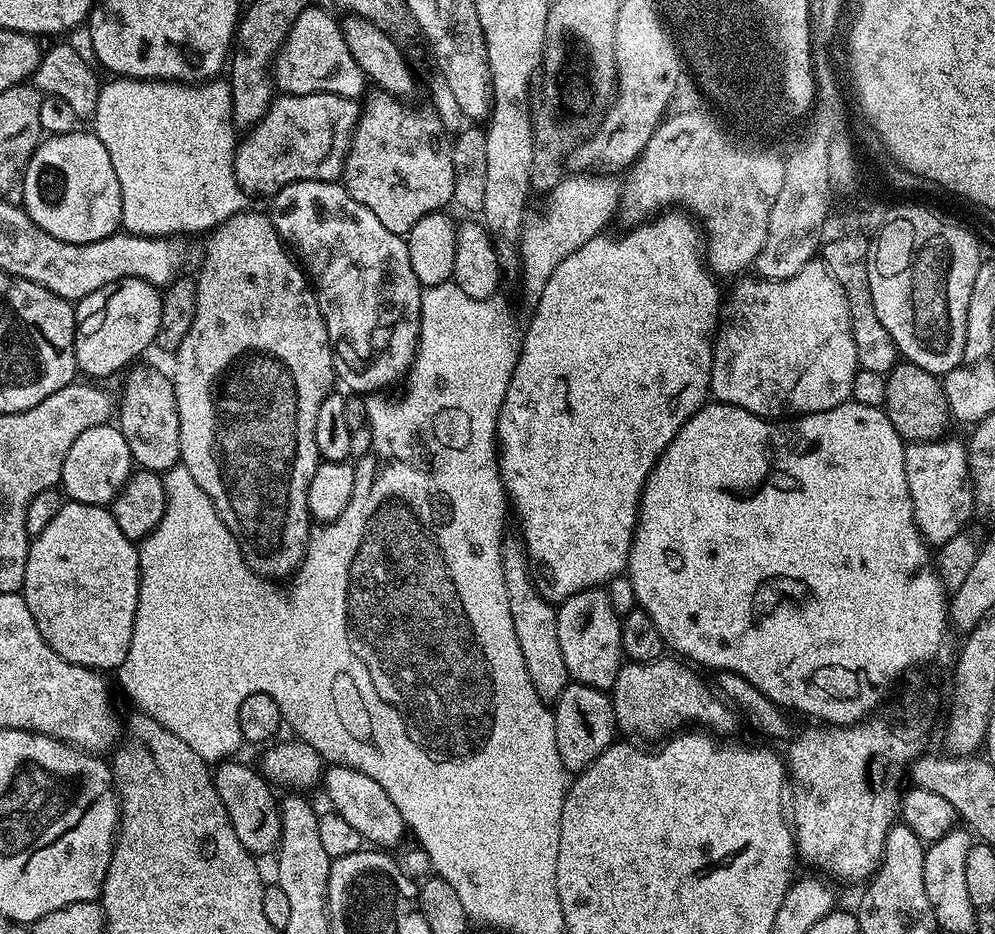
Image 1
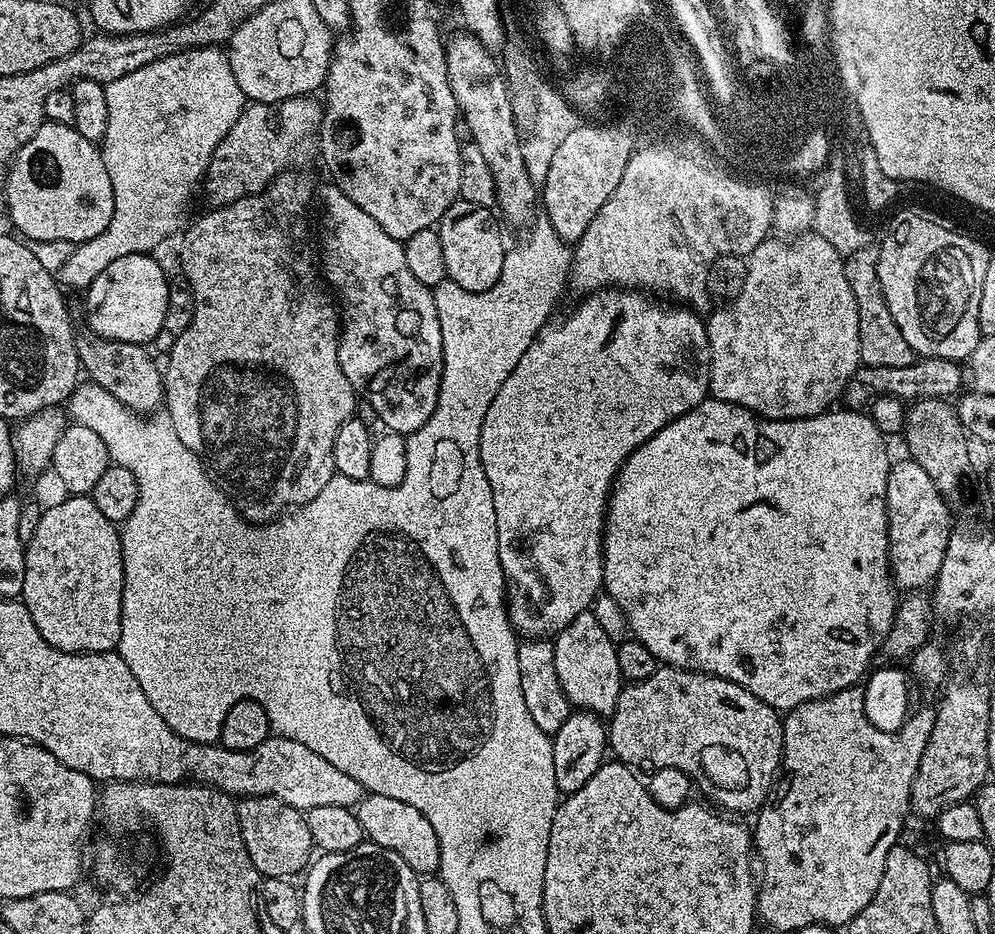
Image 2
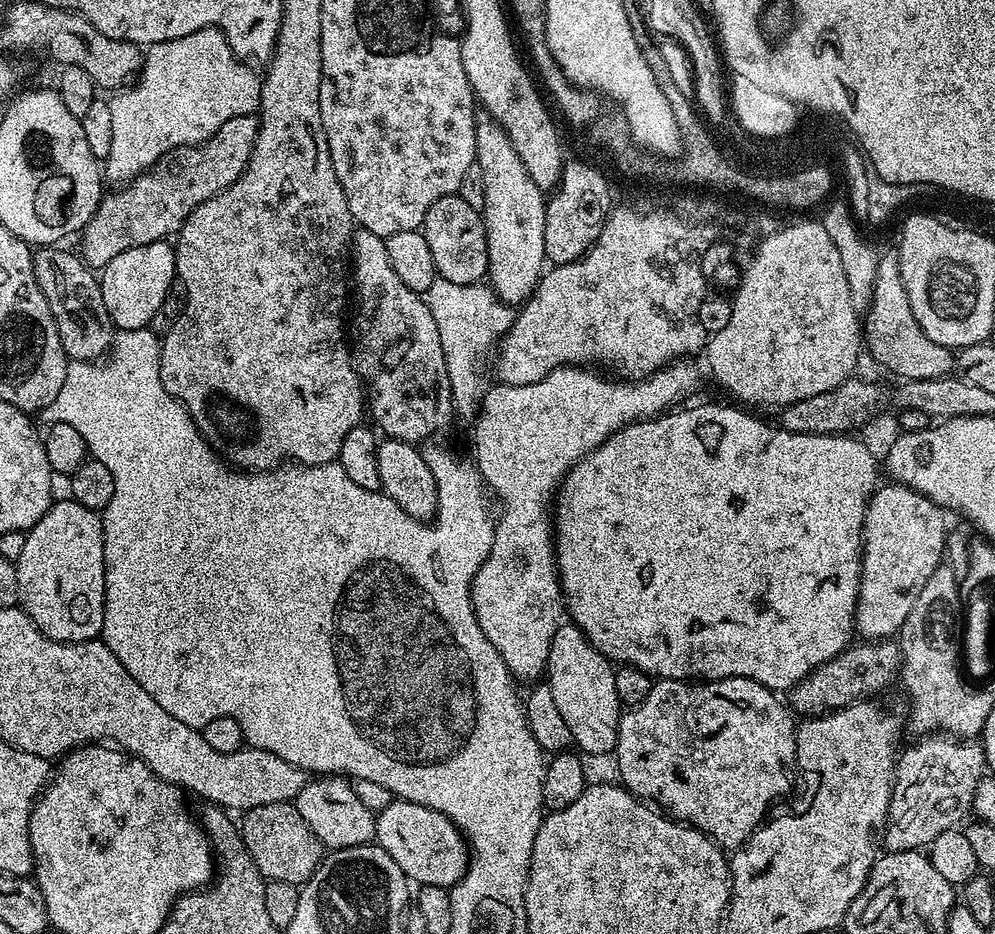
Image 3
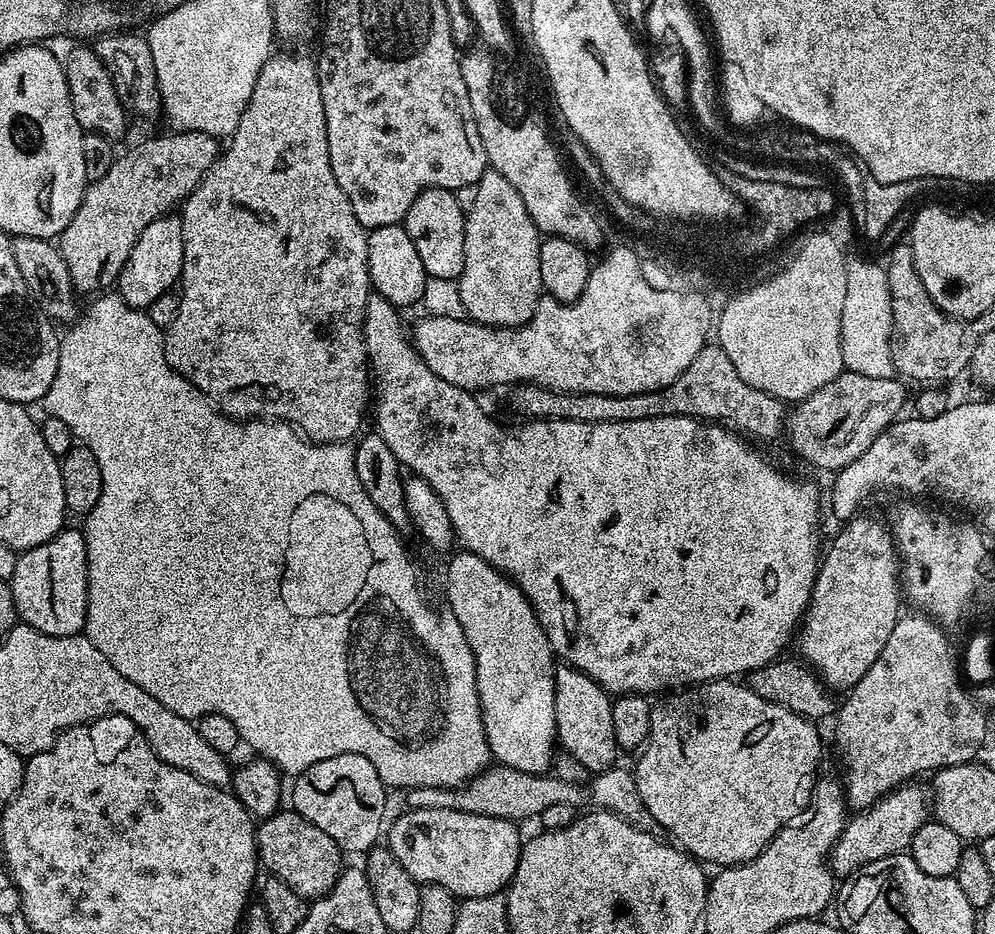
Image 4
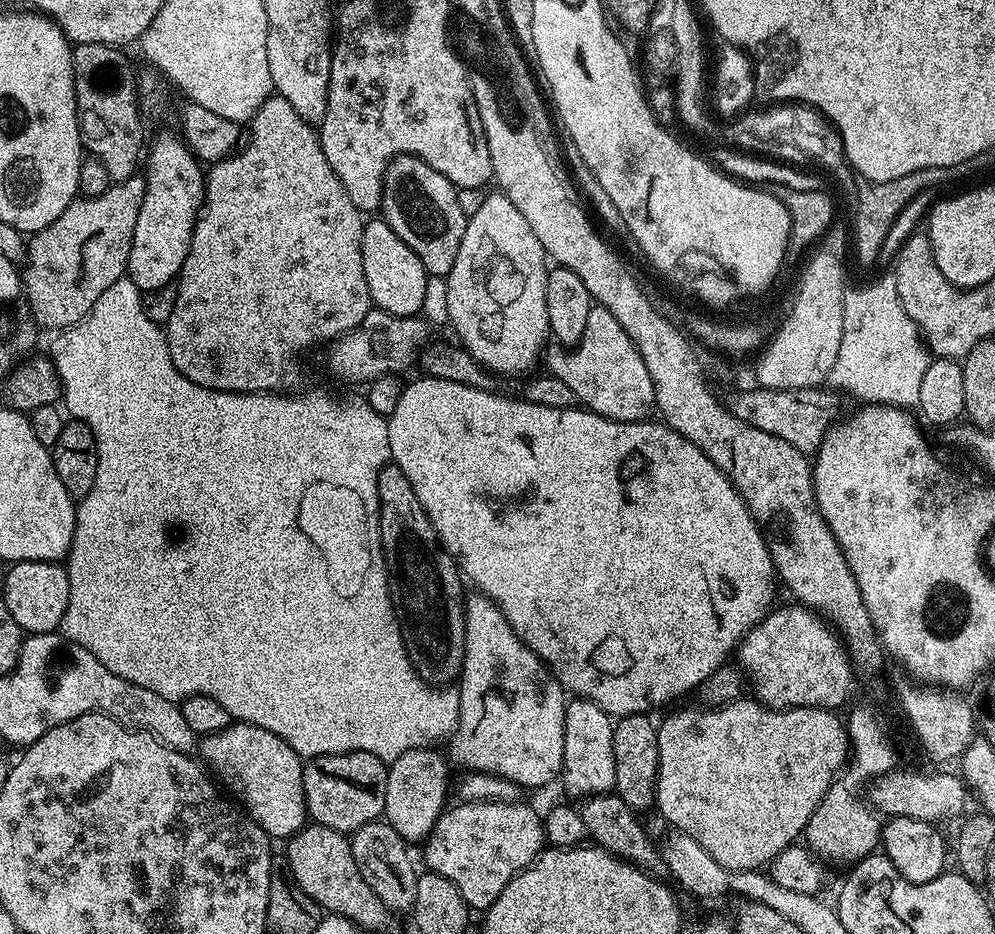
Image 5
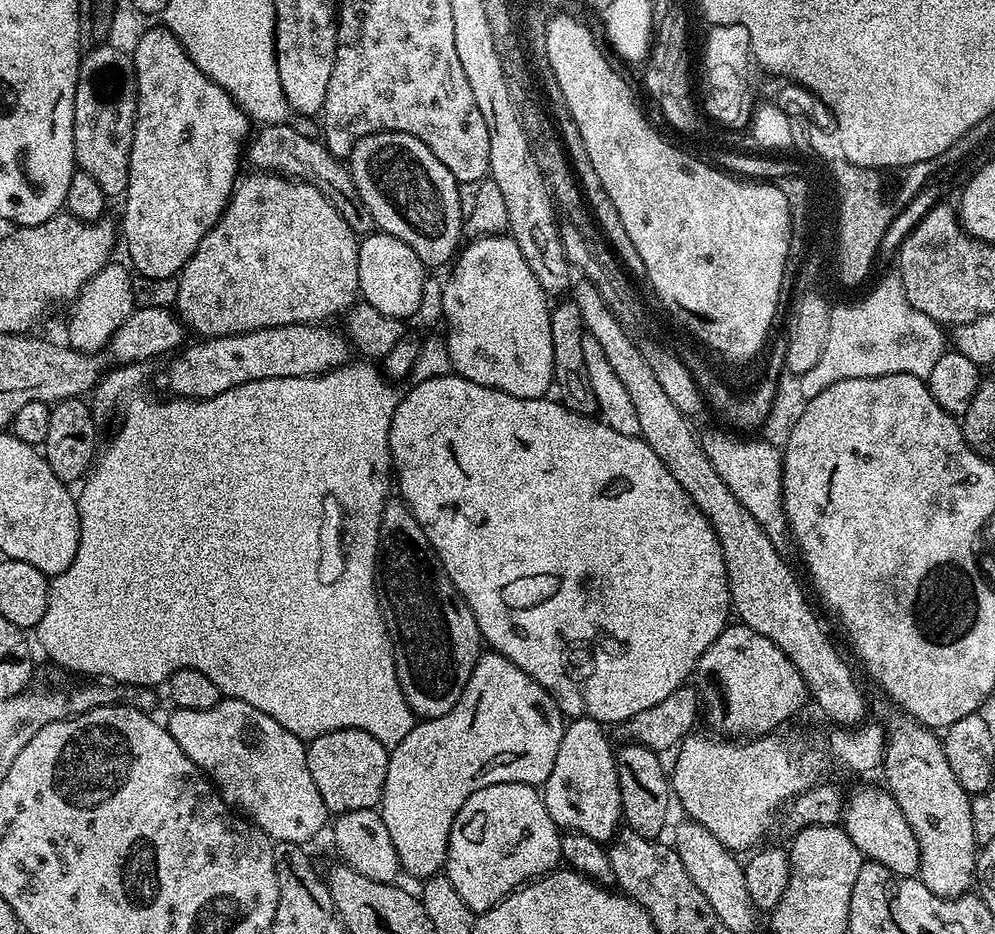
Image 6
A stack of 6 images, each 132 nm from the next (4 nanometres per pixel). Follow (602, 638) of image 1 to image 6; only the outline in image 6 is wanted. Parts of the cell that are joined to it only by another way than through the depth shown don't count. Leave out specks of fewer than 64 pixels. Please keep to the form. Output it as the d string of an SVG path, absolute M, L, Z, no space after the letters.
M588 716L567 721L554 770L550 770L550 778L542 785L542 795L546 810L550 818L554 818L557 828L608 842L621 827L622 813L614 744L608 741L603 731L607 732L600 721Z

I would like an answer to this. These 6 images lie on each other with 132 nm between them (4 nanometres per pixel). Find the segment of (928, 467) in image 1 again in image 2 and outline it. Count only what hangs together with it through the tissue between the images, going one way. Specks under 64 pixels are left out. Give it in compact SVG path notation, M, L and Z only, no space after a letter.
M903 459L893 463L886 482L890 575L901 589L924 590L935 581L942 558L946 558L954 516L948 513L950 505L938 486L934 486L930 474L916 460Z

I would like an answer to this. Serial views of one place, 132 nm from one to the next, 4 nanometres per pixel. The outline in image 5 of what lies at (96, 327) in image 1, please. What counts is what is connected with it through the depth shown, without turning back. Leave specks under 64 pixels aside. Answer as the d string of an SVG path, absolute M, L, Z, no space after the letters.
M164 132L153 144L151 141L147 145L146 167L142 175L142 210L138 210L138 222L134 222L126 276L140 288L141 293L145 293L165 288L179 277L190 250L196 217L204 203L206 172L179 135Z

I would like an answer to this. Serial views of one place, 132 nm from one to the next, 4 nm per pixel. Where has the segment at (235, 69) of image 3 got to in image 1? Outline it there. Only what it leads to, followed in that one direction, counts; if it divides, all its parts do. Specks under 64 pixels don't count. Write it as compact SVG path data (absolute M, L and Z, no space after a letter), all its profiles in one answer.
M112 78L105 83L98 94L98 106L94 117L96 137L106 146L106 154L110 154L110 163L114 166L114 174L118 174L118 186L122 190L123 231L133 236L150 236L153 238L173 238L179 232L201 232L207 234L217 228L226 218L245 211L246 193L238 186L234 162L238 143L237 125L232 123L232 86L223 79L213 78L203 82L177 82L174 80L134 80L131 78Z

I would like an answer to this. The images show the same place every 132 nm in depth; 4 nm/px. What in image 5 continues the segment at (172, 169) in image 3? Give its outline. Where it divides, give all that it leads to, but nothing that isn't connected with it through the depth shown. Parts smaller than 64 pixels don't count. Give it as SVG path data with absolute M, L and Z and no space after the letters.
M137 174L113 183L97 196L80 196L72 200L66 210L50 226L41 232L31 233L27 241L28 255L22 268L22 283L28 297L28 304L37 325L41 329L63 330L74 326L102 298L105 290L110 290L114 282L125 279L130 258L130 242L134 238L134 222L138 222L138 210L142 210L144 197L144 177Z

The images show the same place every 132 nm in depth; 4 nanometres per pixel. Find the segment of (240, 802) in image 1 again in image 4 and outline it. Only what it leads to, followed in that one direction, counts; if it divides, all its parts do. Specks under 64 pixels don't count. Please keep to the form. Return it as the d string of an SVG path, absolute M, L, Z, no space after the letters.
M277 810L272 816L263 817L256 829L256 855L259 863L269 869L296 894L311 902L325 896L336 885L336 877L342 871L342 853L340 848L325 834L318 830L314 822L306 822L295 810Z

